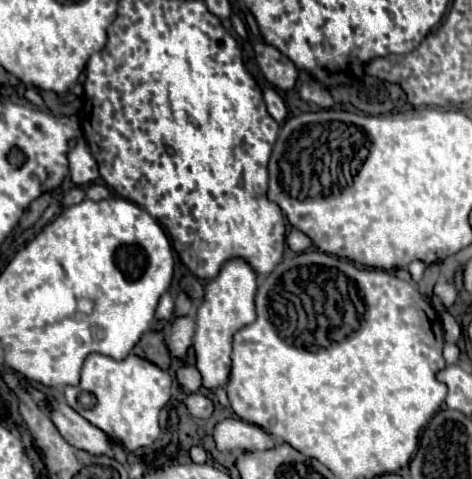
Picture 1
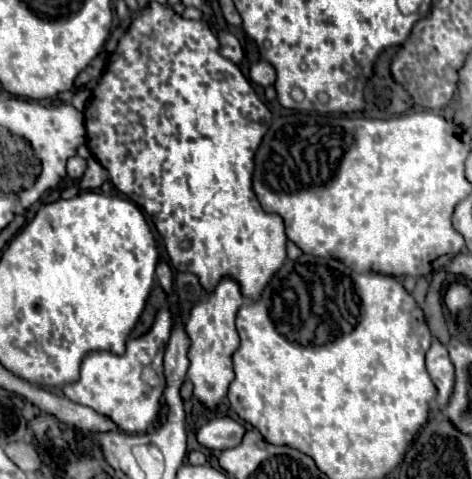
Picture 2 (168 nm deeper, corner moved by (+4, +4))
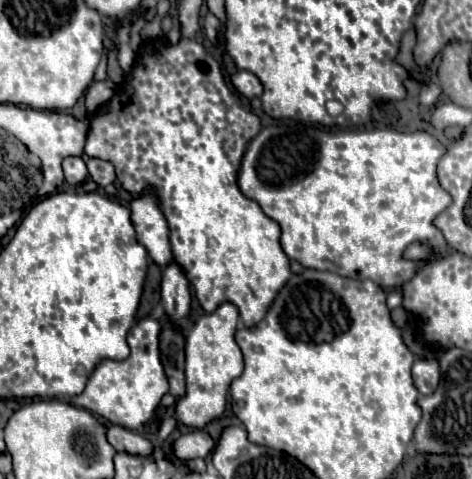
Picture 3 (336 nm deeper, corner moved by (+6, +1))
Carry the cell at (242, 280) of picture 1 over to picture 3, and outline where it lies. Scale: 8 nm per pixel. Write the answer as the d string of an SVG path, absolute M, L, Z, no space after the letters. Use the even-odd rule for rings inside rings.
M223 303L221 307L217 307L215 313L199 317L195 327L189 331L185 343L187 393L175 405L175 415L183 425L203 429L209 421L223 415L229 385L243 371L243 353L235 343L237 325L239 325L237 307L231 303Z

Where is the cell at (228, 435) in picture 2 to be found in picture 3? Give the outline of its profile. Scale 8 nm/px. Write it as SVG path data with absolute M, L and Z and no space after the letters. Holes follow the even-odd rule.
M205 431L185 433L179 439L175 439L171 445L173 455L179 461L189 461L189 459L197 459L197 457L205 459L213 451L213 447L215 447L215 441Z

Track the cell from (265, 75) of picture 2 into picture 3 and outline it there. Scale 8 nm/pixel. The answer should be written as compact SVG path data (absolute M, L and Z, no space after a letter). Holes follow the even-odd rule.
M237 71L233 77L231 77L231 85L247 99L253 99L253 97L259 97L263 93L263 85L261 81L249 73L249 71Z

